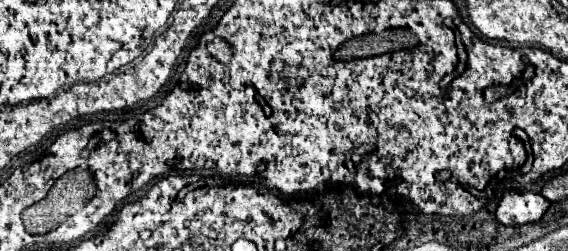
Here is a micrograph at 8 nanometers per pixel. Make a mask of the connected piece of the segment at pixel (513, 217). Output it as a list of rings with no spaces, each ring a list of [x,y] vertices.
[[[504,192],[496,208],[496,220],[504,226],[530,224],[542,218],[550,202],[536,192]]]

